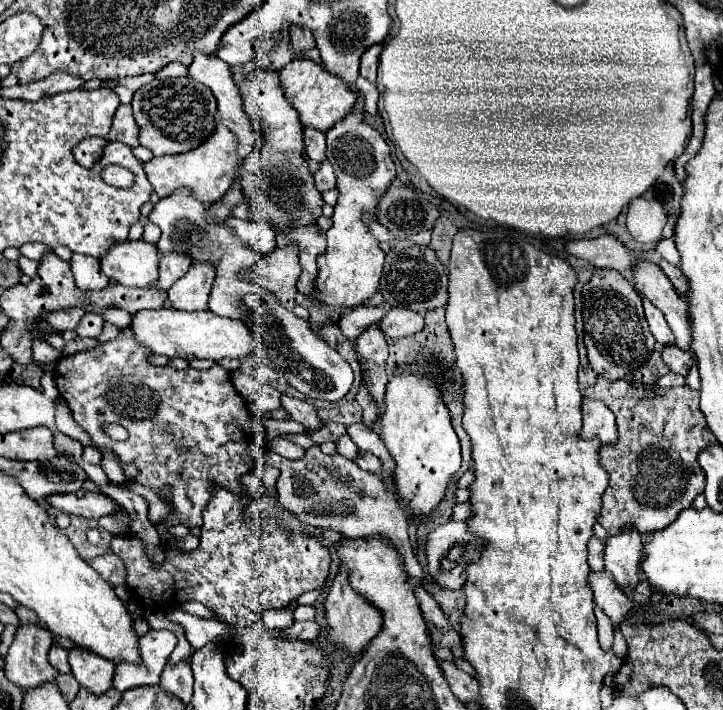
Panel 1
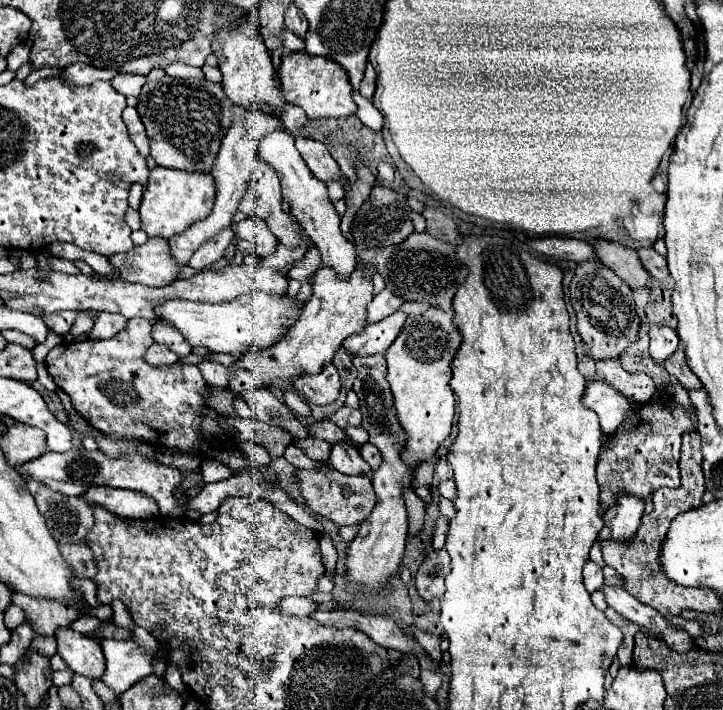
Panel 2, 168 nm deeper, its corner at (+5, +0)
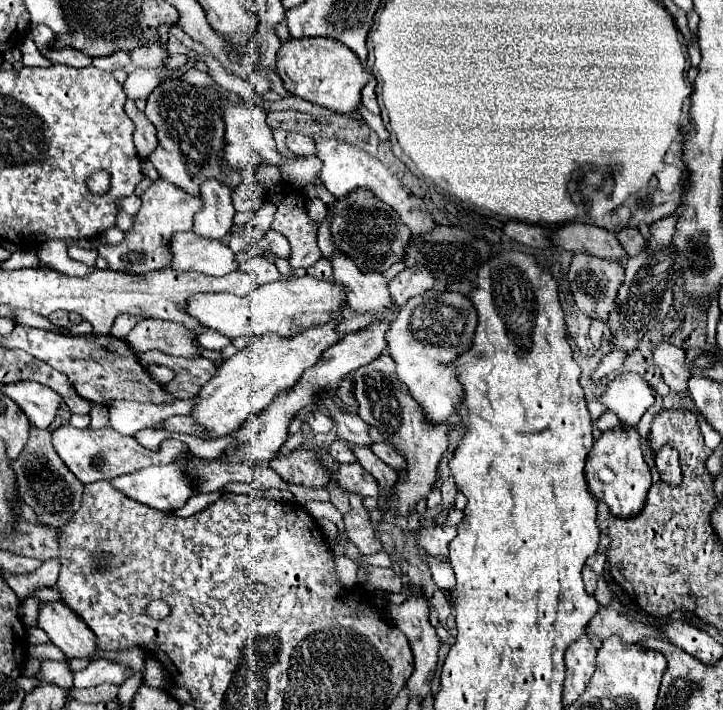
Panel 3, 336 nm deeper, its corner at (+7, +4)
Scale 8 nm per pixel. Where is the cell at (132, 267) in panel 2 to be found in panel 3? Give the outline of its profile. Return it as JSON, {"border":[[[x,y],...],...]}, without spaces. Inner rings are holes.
{"border":[[[175,233],[169,243],[173,271],[199,271],[205,275],[221,277],[237,269],[237,261],[233,259],[233,251],[221,243],[211,239],[201,239],[195,233]]]}

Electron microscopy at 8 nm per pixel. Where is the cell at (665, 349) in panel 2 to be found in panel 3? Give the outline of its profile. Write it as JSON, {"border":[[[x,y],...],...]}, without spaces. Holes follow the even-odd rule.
{"border":[[[661,341],[653,349],[653,361],[671,391],[687,393],[689,371],[685,369],[685,351],[669,341]]]}

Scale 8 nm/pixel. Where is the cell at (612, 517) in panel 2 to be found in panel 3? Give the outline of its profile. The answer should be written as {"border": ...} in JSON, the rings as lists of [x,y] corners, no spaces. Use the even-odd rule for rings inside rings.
{"border":[[[629,427],[603,433],[593,443],[593,449],[589,451],[587,465],[585,465],[585,477],[587,477],[591,493],[599,501],[605,501],[613,517],[627,519],[627,517],[641,513],[647,491],[651,487],[651,471],[649,471],[649,465],[643,461],[643,453],[639,447],[639,433]]]}

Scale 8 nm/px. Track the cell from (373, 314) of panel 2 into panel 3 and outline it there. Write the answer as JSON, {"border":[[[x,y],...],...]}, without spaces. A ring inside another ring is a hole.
{"border":[[[411,267],[389,281],[389,293],[397,307],[403,307],[411,297],[421,295],[433,287],[433,275],[425,267]]]}

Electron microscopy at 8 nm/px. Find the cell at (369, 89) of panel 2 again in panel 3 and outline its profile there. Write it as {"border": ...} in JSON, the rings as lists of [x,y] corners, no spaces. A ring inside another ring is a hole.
{"border":[[[371,75],[369,83],[363,87],[361,91],[361,103],[375,115],[379,115],[379,105],[377,105],[377,97],[375,97],[375,77]]]}

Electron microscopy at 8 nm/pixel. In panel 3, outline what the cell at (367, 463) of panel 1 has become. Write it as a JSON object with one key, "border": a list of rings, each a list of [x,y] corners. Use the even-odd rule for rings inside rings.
{"border":[[[373,443],[373,445],[371,445],[371,451],[373,451],[383,463],[387,463],[389,467],[393,467],[393,469],[397,469],[397,471],[405,467],[403,457],[401,457],[395,449],[391,449],[391,445],[387,445],[387,443]]]}

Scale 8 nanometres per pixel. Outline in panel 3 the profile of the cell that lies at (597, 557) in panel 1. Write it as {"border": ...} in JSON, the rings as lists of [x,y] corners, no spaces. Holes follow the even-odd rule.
{"border":[[[583,567],[583,583],[585,583],[585,589],[587,589],[587,593],[595,593],[595,585],[597,585],[597,575],[595,575],[595,571],[591,569],[591,567]]]}

